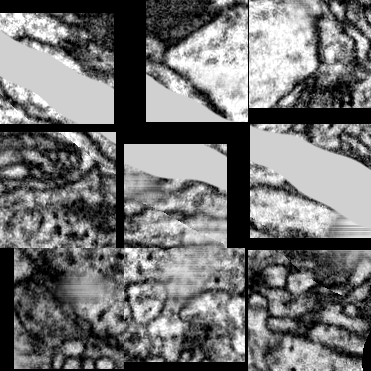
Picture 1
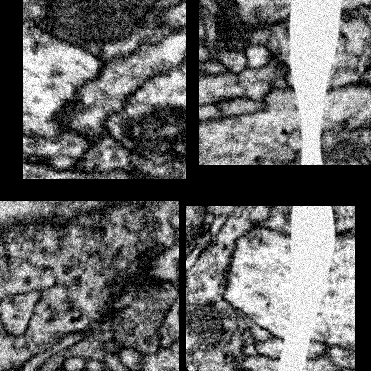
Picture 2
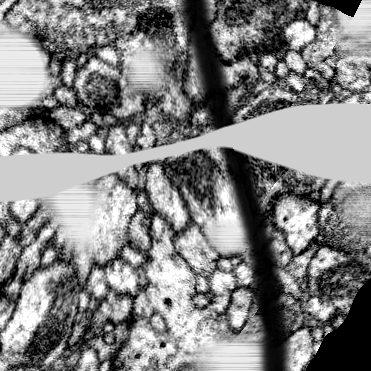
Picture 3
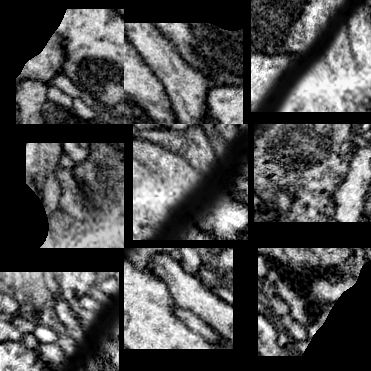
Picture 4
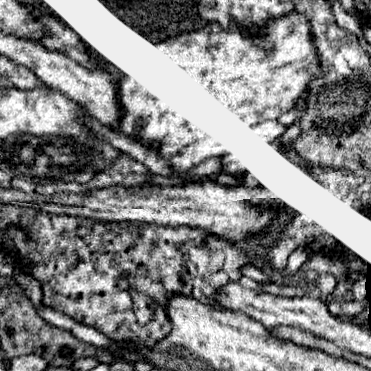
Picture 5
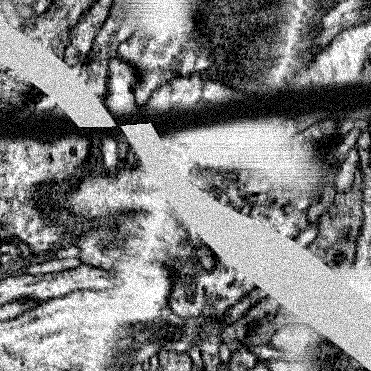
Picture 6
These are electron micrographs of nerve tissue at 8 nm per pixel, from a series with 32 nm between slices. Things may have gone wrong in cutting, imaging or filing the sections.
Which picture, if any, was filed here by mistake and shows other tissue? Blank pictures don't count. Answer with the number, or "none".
3

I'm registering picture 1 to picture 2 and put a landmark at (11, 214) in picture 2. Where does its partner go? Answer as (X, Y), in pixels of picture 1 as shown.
(147, 235)

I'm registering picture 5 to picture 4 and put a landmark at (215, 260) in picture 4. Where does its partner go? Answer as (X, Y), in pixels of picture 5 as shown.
(284, 266)

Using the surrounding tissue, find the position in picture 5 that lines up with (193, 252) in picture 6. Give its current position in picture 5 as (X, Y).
(138, 273)

